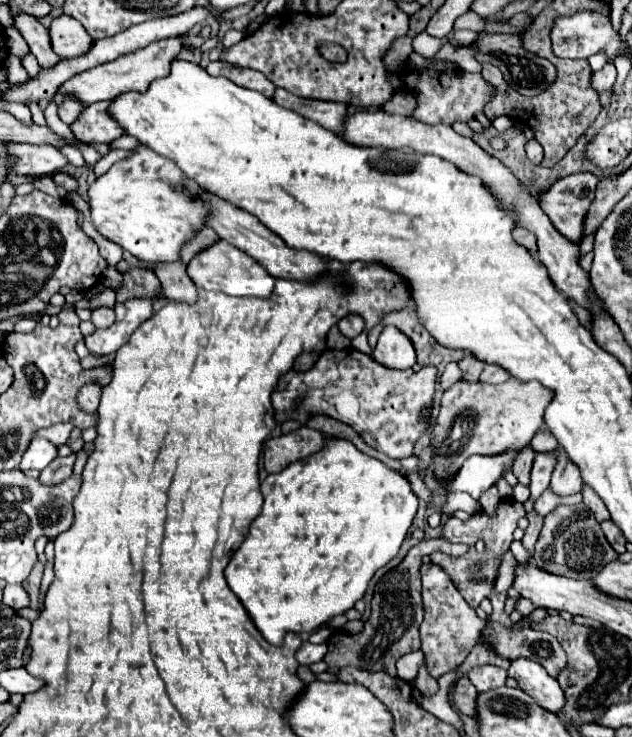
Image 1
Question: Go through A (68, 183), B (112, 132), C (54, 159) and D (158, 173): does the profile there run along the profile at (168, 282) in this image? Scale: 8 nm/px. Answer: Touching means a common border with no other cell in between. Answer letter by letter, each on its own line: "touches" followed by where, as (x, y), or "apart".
A: apart
B: apart
C: apart
D: touches (166, 261)

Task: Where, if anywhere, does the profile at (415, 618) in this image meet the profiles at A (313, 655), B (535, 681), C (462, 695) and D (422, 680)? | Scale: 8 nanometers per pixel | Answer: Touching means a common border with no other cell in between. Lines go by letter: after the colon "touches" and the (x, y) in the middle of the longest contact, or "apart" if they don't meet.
A: touches (326, 651)
B: apart
C: apart
D: apart

